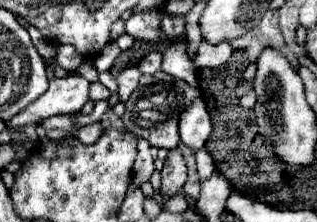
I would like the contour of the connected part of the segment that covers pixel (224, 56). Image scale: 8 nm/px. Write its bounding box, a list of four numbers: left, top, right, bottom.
[191,38,233,68]

